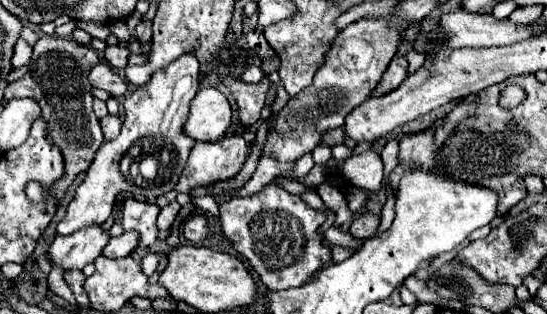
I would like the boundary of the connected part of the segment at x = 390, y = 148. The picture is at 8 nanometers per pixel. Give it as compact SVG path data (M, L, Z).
M391 138L385 142L383 150L381 150L381 160L385 164L385 174L389 176L389 172L397 166L397 150L399 150L399 140Z

